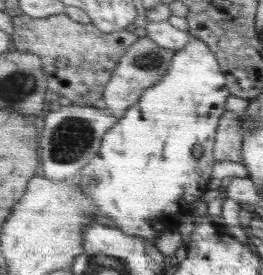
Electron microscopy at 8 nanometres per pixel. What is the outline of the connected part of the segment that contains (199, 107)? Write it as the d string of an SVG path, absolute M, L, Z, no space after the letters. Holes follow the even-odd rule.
M190 37L188 44L174 54L165 77L149 87L144 97L126 110L124 117L104 135L98 152L77 176L83 192L101 209L100 215L110 217L126 234L149 239L154 245L155 239L162 239L166 231L178 228L180 218L189 211L189 205L208 191L212 165L215 164L214 133L230 92L220 61L209 44ZM196 145L200 147L200 157L194 157Z

